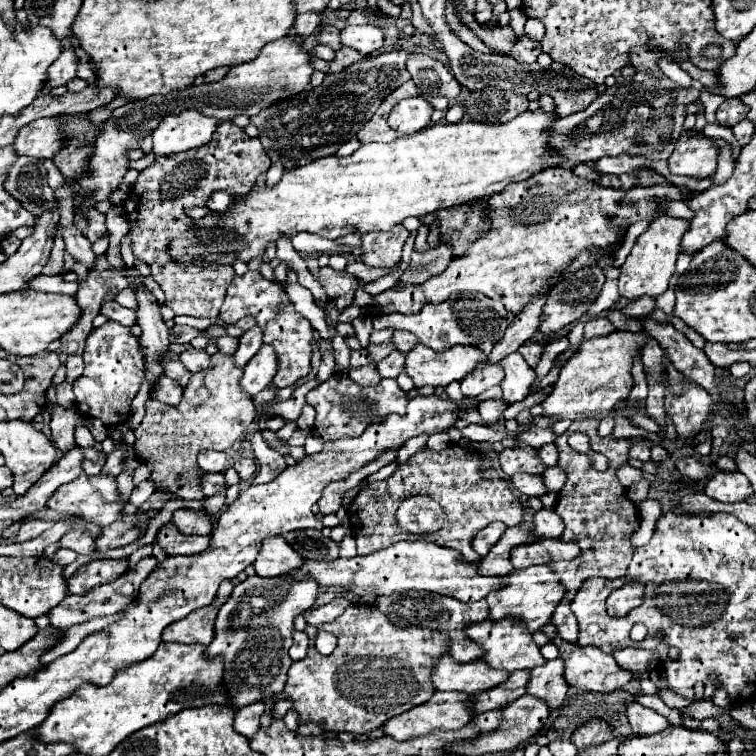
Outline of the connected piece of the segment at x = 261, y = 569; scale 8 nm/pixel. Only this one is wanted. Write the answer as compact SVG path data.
M268 537L254 561L256 573L260 577L278 577L294 569L300 569L304 563L302 557L284 541L284 537Z

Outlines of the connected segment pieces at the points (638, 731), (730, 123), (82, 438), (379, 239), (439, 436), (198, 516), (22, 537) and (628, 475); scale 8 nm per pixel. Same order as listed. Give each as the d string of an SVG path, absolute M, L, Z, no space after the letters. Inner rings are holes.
M636 701L628 703L626 715L632 725L632 735L652 735L668 727L668 721L662 715L658 715L654 709L642 707Z
M726 99L716 113L718 121L726 127L734 127L738 121L742 121L746 117L746 105L742 105L740 99Z
M84 423L76 425L76 443L80 447L92 447L94 445L94 437L92 437L92 433L88 431L88 427Z
M398 225L394 227L396 233L390 233L390 237L382 237L382 233L368 233L364 235L362 243L364 243L364 263L368 267L382 267L382 269L388 269L388 267L394 267L400 263L400 257L402 257L402 247L404 247L404 241L408 239L408 231Z
M436 433L434 437L430 437L428 439L428 443L426 443L426 447L428 449L434 449L434 451L440 451L440 449L446 449L450 445L450 439L448 439L448 435L446 433Z
M180 509L174 511L174 521L178 521L178 529L184 535L210 535L212 533L212 519L202 515L200 511L192 511L192 509Z
M41 520L23 522L15 538L16 543L32 540L41 535L44 531L50 529L53 523L46 523Z
M624 463L620 469L618 469L618 479L620 479L620 483L628 489L628 487L632 487L636 481L640 481L642 479L642 471L638 469L638 467L632 467L630 463Z

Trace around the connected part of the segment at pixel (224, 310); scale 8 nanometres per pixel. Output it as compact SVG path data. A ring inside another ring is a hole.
M248 271L244 277L236 275L228 287L228 295L220 309L219 317L227 325L232 325L244 315L256 317L258 325L264 331L264 343L272 345L278 353L280 365L278 365L277 373L272 381L276 387L290 387L294 381L298 381L300 377L306 377L310 373L312 325L300 313L294 311L294 307L288 301L288 295L280 283L264 279L258 271Z

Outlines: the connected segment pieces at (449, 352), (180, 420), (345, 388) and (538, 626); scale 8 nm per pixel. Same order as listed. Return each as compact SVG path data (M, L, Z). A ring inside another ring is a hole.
M418 343L408 355L406 355L406 373L414 379L416 387L446 387L452 381L462 381L466 373L472 373L474 367L482 361L482 351L472 345L454 345L452 349L446 349L442 353Z
M216 353L212 355L208 369L192 375L180 405L170 407L156 399L146 403L144 421L134 431L134 447L140 455L140 461L154 465L152 479L156 481L156 489L178 493L182 499L204 499L196 455L202 449L224 451L232 447L256 417L252 397L240 389L240 377L242 369L234 365L234 357Z
M332 375L328 381L320 383L306 395L306 403L312 405L316 411L316 421L314 421L316 433L324 441L336 441L362 435L362 429L366 429L366 425L382 421L382 417L388 417L390 413L398 415L406 413L408 395L398 387L396 379L382 379L378 385L362 389L360 385L356 385L350 379L344 379L342 375Z
M548 565L514 569L510 575L506 575L506 581L508 585L504 589L498 589L486 597L490 605L490 619L498 621L504 617L516 617L522 619L532 633L542 631L542 627L550 623L556 605L560 605L562 599L566 597L566 587Z

